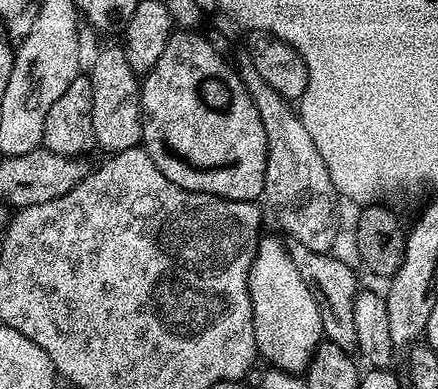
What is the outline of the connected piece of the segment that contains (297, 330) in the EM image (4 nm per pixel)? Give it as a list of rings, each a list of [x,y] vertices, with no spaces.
[[[265,233],[257,240],[257,252],[249,270],[249,296],[258,356],[280,371],[304,372],[315,349],[323,342],[323,321],[311,289],[307,289],[307,281],[299,277],[299,269],[291,261],[284,238],[276,239]]]

